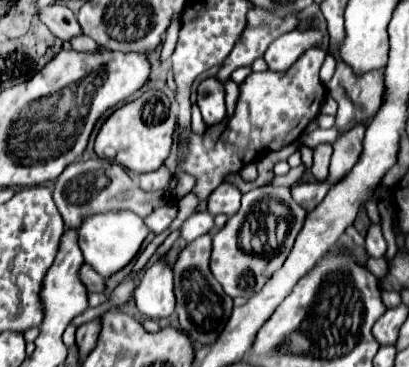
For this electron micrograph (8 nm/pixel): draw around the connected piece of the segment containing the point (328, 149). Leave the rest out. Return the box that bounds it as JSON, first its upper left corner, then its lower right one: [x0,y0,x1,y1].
[312,144,332,180]

